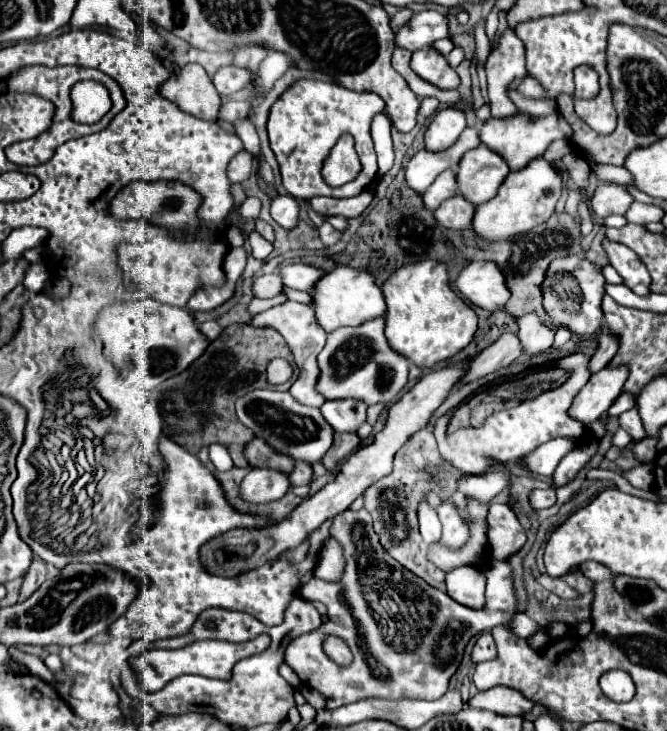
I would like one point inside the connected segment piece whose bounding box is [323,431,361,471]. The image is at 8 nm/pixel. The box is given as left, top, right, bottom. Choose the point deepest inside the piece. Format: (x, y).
(344, 444)

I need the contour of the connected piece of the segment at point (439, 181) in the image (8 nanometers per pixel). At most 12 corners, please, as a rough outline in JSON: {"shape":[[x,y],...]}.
{"shape":[[443,171],[423,193],[427,209],[435,211],[457,193],[455,171]]}

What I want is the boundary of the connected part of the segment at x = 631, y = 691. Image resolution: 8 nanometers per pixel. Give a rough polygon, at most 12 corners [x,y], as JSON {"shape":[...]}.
{"shape":[[607,671],[601,689],[615,701],[635,695],[625,671]]}

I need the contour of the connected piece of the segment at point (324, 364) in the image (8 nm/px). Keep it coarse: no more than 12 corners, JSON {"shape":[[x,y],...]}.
{"shape":[[385,317],[329,333],[317,391],[389,403],[409,361]]}

